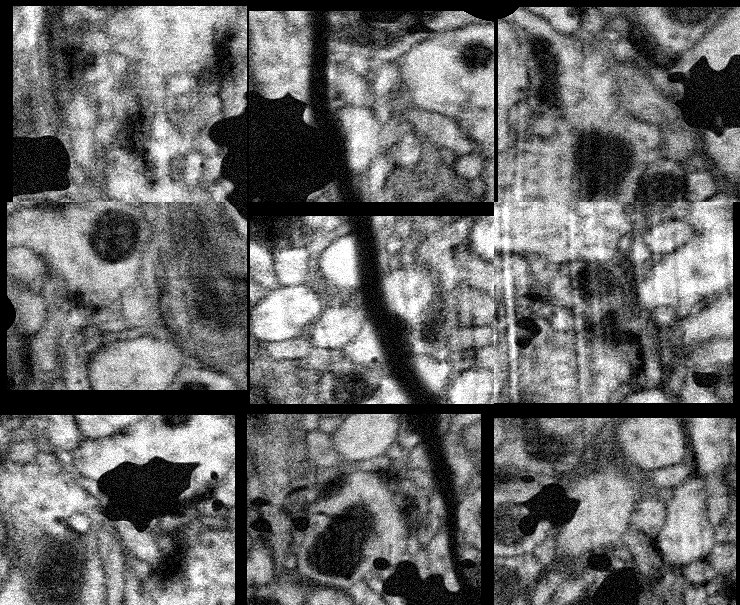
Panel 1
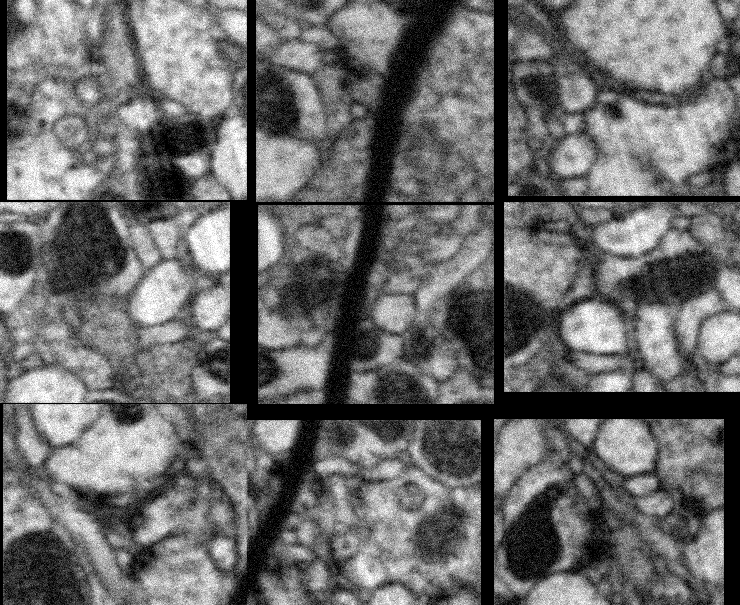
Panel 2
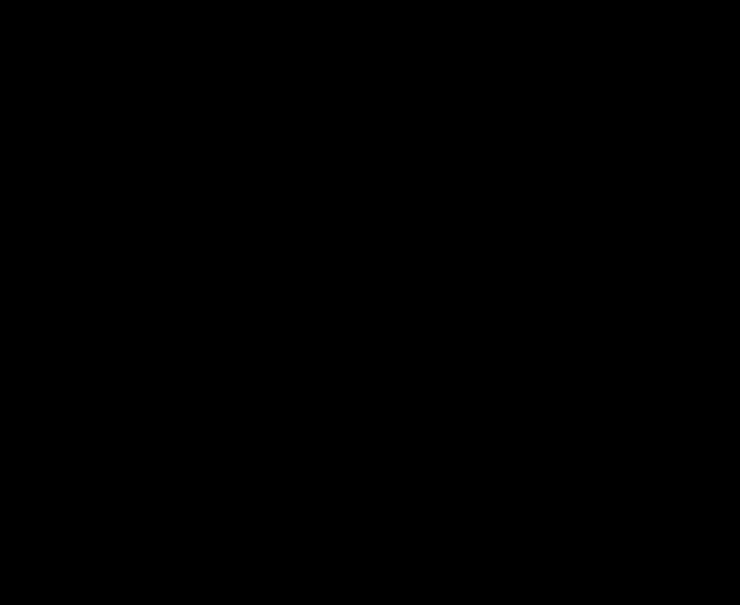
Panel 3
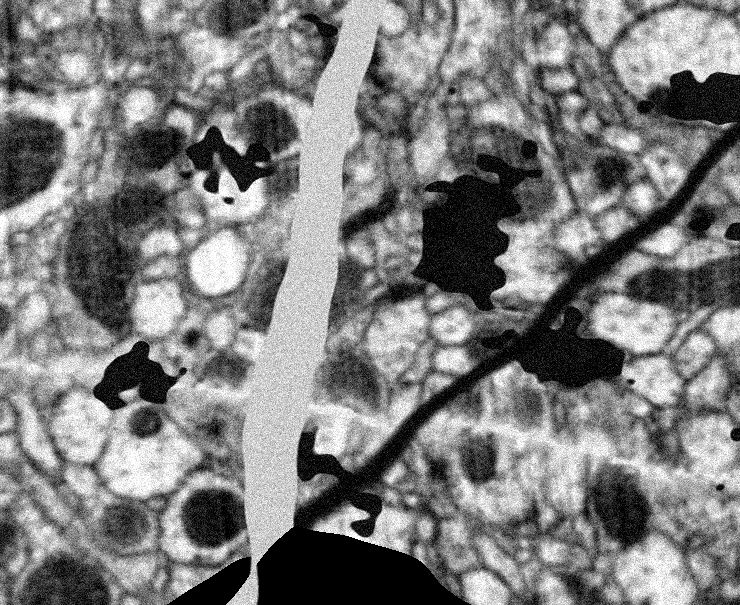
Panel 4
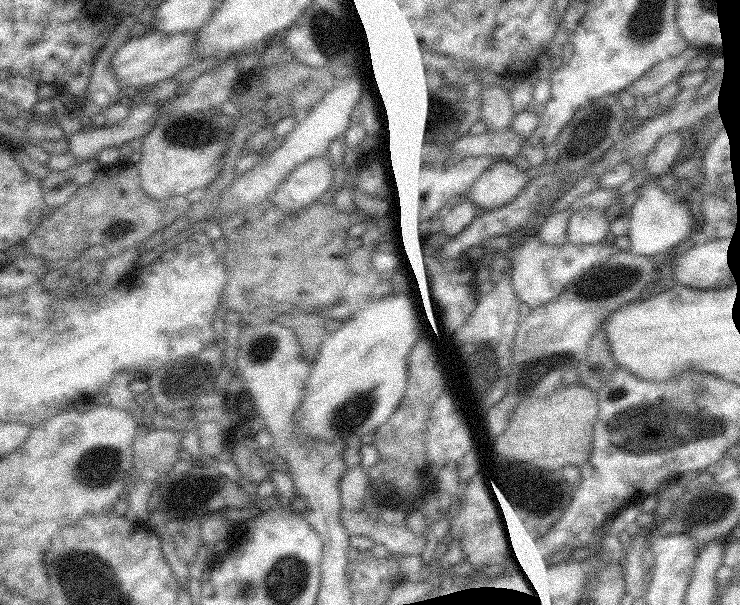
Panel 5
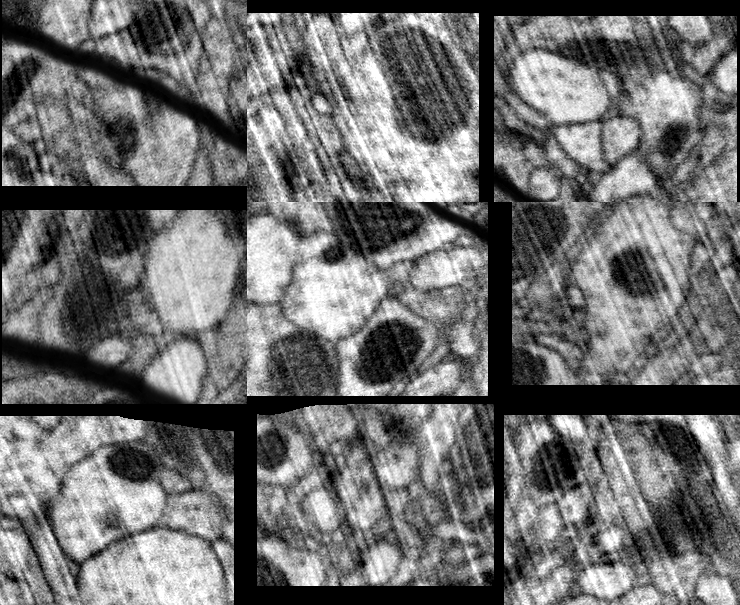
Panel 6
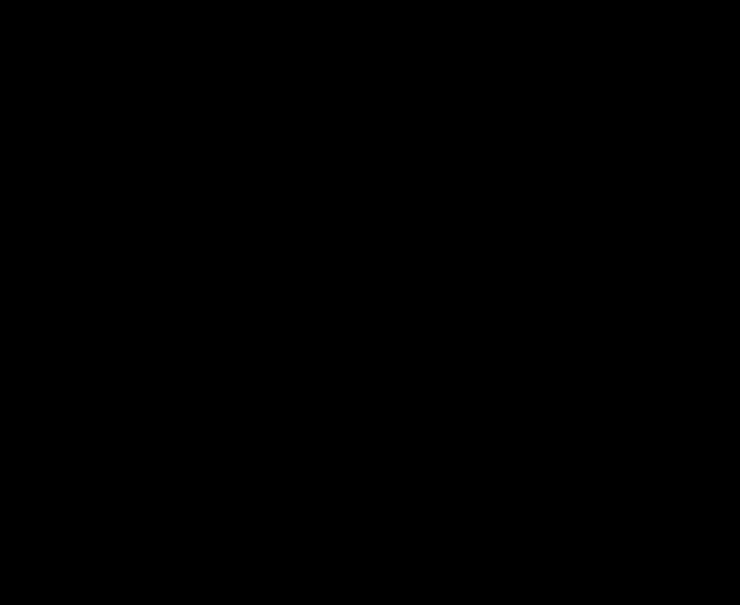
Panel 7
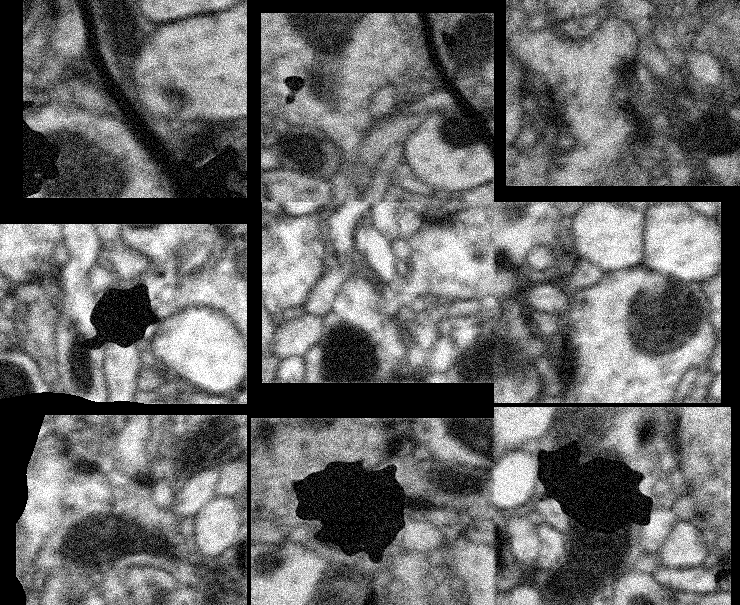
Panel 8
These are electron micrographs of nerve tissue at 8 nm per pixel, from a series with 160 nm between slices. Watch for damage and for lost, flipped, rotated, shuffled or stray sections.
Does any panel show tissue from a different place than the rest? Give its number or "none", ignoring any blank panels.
5

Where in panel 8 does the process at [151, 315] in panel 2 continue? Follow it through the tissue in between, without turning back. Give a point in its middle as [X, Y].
[217, 525]

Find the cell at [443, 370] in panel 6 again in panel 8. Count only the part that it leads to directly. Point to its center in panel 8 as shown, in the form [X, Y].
[291, 338]

